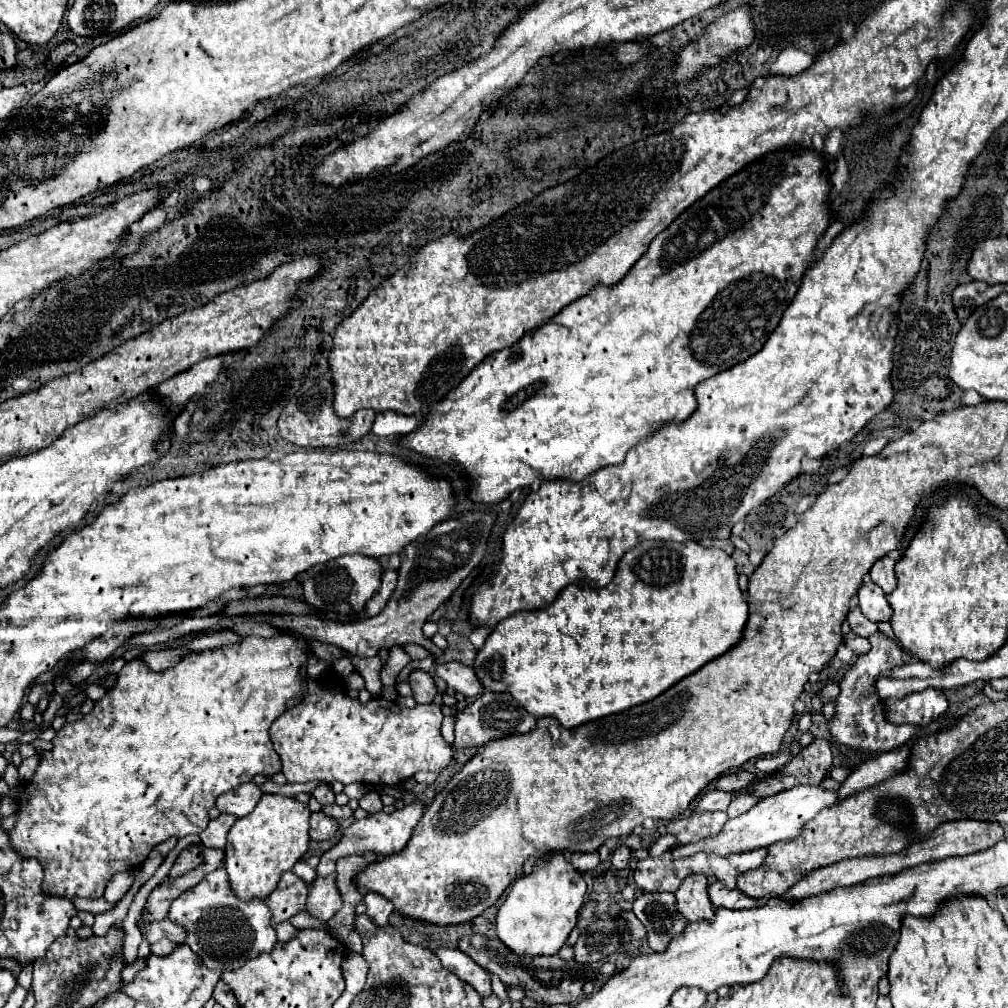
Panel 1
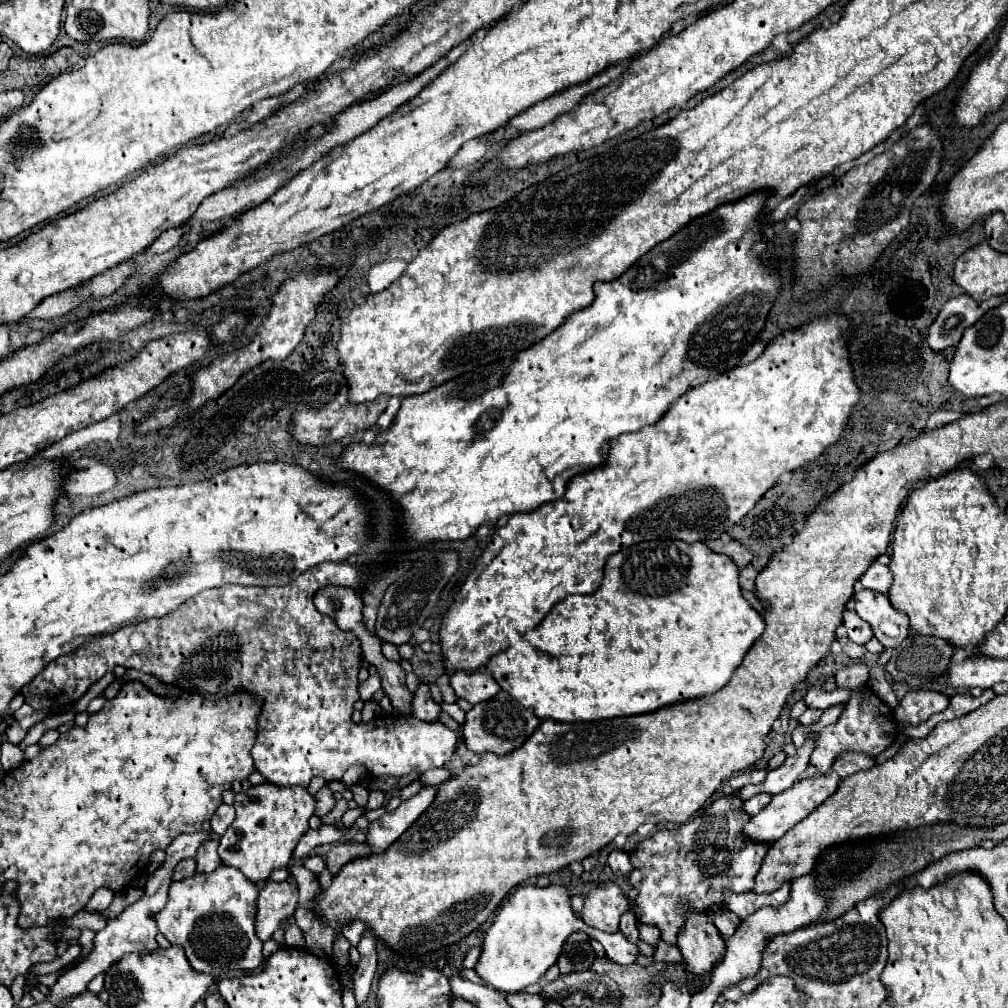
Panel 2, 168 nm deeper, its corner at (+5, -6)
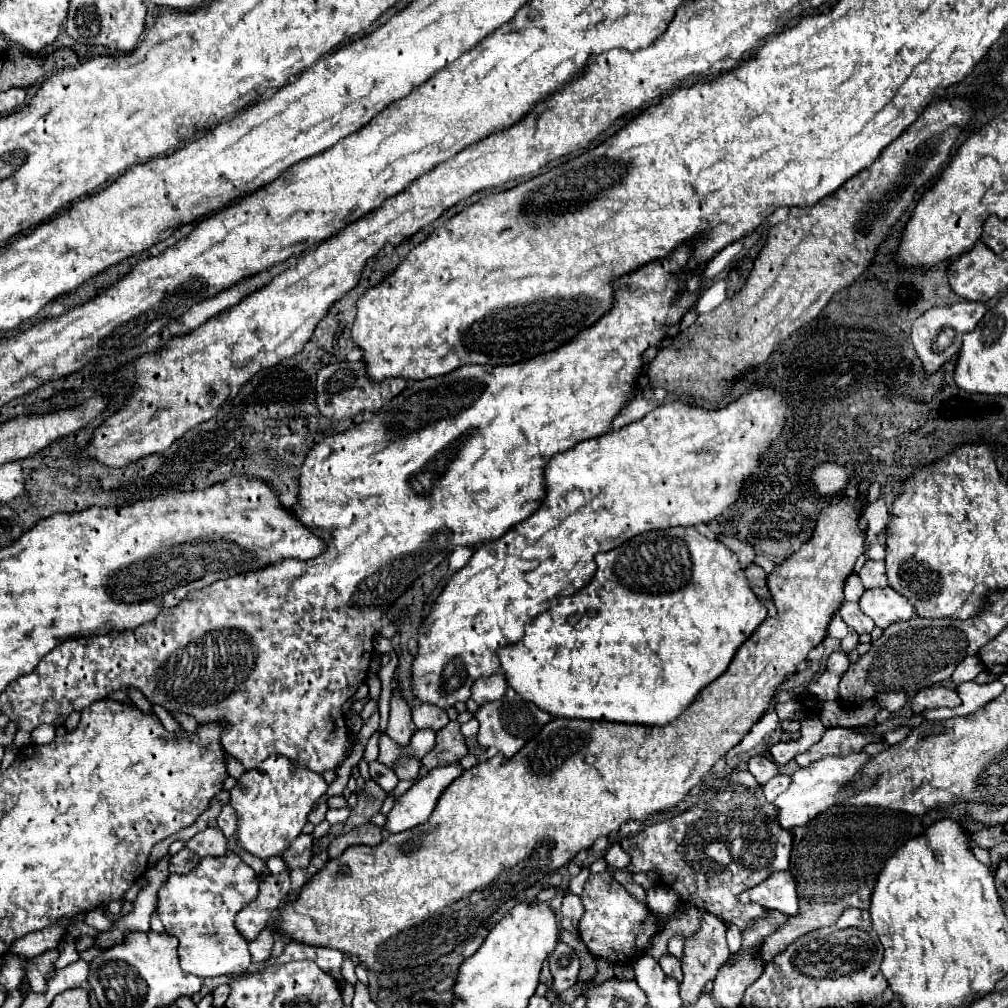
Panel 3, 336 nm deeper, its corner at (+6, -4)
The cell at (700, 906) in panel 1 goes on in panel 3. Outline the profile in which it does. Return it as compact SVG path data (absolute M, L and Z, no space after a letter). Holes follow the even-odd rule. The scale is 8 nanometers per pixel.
M706 913L706 917L700 921L700 929L692 935L692 941L684 941L684 955L682 955L684 979L680 983L680 997L682 997L684 1005L690 1005L690 1001L694 1001L694 997L698 997L698 993L704 989L704 985L710 979L714 979L718 969L726 963L730 951L728 951L724 933L726 933L726 925L722 923L722 919Z

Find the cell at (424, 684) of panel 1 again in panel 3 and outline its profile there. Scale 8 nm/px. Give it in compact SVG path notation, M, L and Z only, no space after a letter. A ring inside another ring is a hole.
M430 703L416 705L412 709L412 719L414 719L416 729L434 729L434 731L440 731L450 721L444 709Z

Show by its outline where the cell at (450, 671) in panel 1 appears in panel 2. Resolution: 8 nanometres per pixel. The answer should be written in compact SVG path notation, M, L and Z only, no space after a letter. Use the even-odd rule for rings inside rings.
M457 671L455 675L451 675L449 683L455 689L455 693L461 699L467 699L471 705L487 701L501 691L499 683L495 683L495 679L487 675L487 671L475 671L471 675L465 671Z

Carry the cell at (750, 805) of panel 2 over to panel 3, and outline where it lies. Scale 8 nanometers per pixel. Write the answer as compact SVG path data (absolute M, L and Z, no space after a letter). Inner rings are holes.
M776 775L774 779L770 779L770 781L762 787L766 801L774 801L774 797L780 795L782 791L786 791L788 785L790 785L790 777L788 777L788 775Z

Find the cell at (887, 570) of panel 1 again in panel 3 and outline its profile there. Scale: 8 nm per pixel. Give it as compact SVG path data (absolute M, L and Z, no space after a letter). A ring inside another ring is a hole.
M866 561L864 567L858 571L862 583L866 589L880 589L880 587L888 587L888 579L886 579L886 569L884 569L884 561Z

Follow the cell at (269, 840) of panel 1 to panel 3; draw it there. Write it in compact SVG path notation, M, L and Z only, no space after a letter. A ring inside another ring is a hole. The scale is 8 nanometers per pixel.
M268 757L258 769L246 771L234 789L230 789L230 805L238 815L238 847L260 857L262 861L280 855L302 833L314 803L324 791L326 781L318 773L294 769L286 757Z

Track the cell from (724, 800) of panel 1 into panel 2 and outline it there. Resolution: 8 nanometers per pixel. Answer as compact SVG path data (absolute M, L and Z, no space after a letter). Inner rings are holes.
M819 733L807 737L807 741L797 749L797 753L795 753L793 757L787 757L781 767L777 767L777 769L773 769L773 771L767 773L767 779L765 779L763 783L743 787L743 789L739 791L739 793L741 793L741 799L747 801L747 799L751 799L753 795L761 793L761 791L775 795L775 793L781 793L781 791L789 789L795 781L803 779L805 769L807 769L807 765L809 765L809 755L811 755L813 749L815 749L815 739L817 739L817 735L819 735Z

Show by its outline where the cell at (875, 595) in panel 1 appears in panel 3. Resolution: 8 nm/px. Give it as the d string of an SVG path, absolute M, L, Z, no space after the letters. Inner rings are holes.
M890 587L864 591L860 599L860 609L880 629L886 629L888 625L898 623L898 621L908 621L914 615L912 605L900 593L894 593Z

